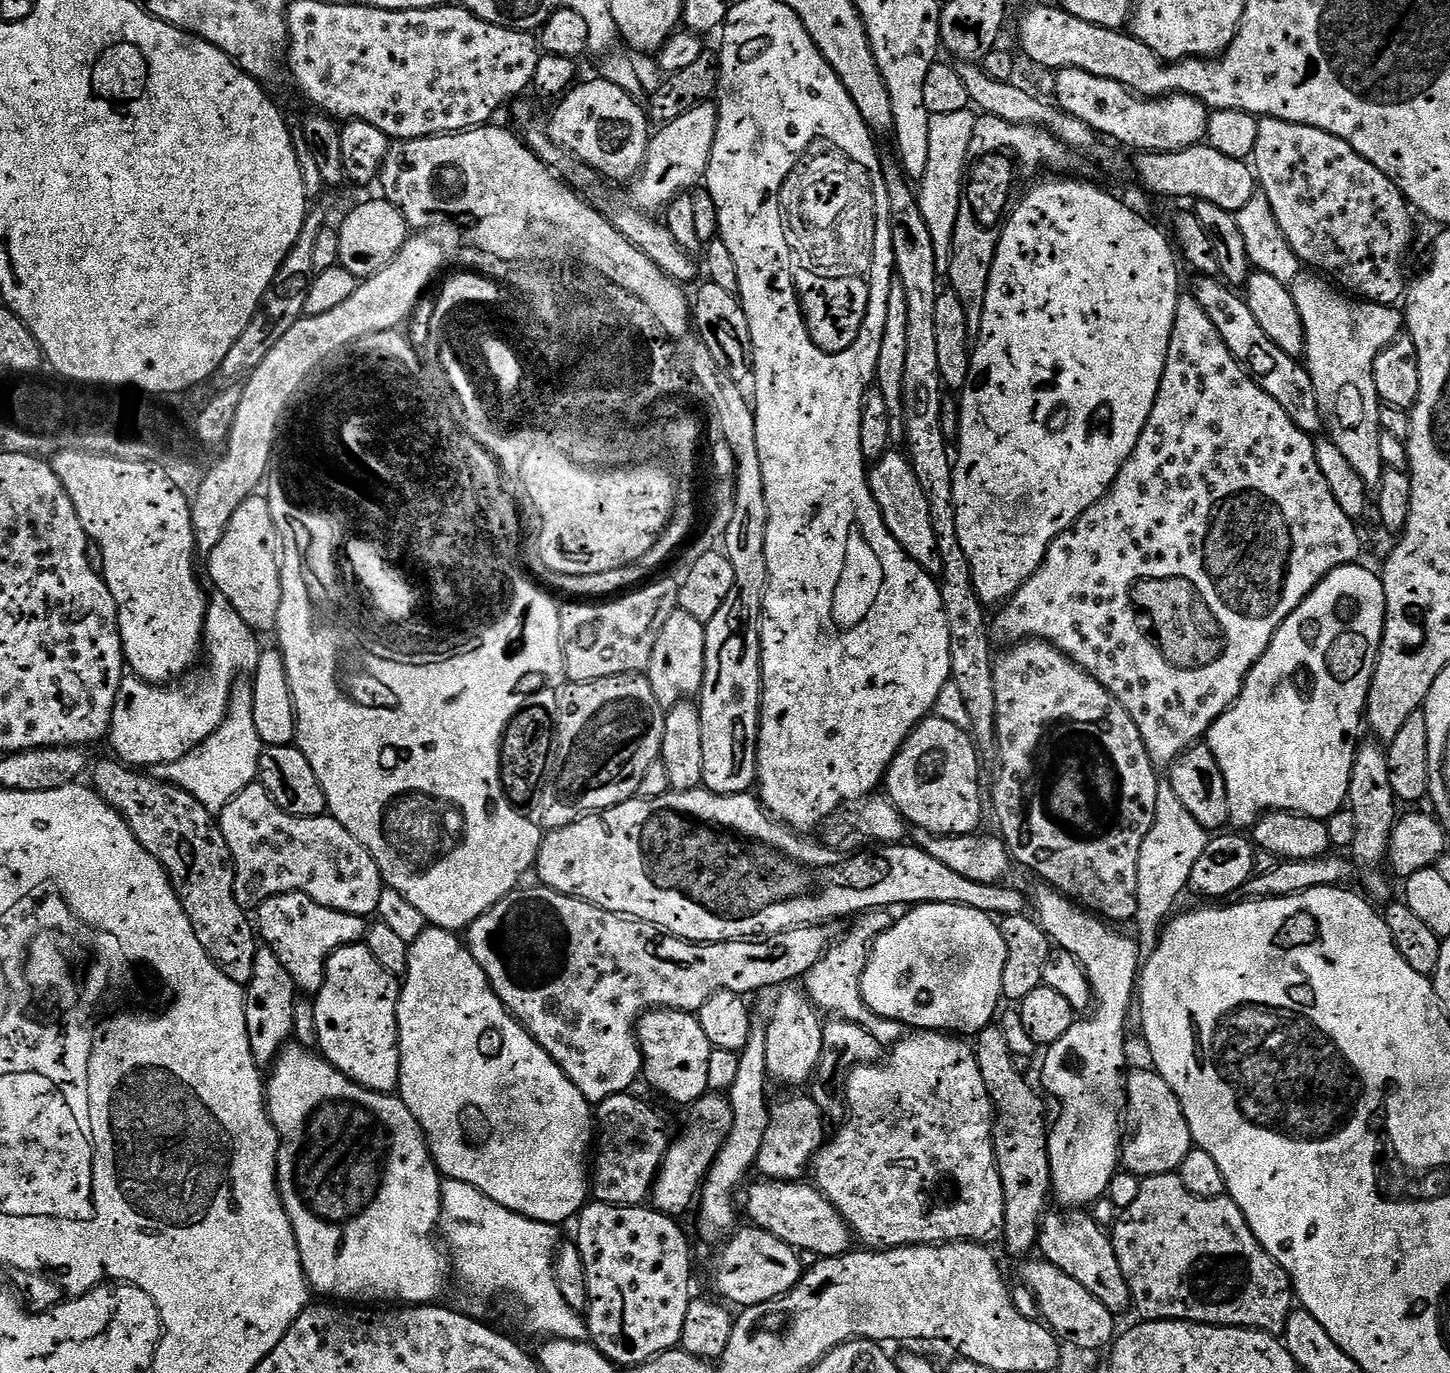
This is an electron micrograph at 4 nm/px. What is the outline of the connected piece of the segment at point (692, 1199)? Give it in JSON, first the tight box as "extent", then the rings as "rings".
{"extent":[650,1094,734,1218],"rings":[[[706,1094],[701,1100],[693,1102],[687,1112],[688,1125],[677,1140],[675,1137],[669,1143],[650,1193],[651,1207],[673,1218],[680,1218],[691,1204],[693,1207],[697,1203],[710,1166],[714,1158],[718,1158],[718,1150],[722,1150],[730,1134],[730,1126],[734,1124],[734,1110],[724,1094]]]}

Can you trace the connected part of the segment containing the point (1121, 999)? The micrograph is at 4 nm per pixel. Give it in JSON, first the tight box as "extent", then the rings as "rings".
{"extent":[1034,886,1142,1210],"rings":[[[1040,886],[1036,892],[1036,900],[1034,896],[1034,916],[1040,925],[1040,929],[1047,934],[1049,941],[1057,949],[1069,952],[1071,956],[1080,963],[1081,968],[1084,969],[1086,978],[1088,979],[1088,987],[1090,989],[1091,999],[1094,1001],[1094,1007],[1091,1009],[1092,1017],[1089,1020],[1084,1018],[1077,1019],[1076,1023],[1070,1026],[1070,1030],[1066,1030],[1066,1034],[1062,1034],[1062,1038],[1058,1038],[1058,1042],[1047,1045],[1044,1056],[1044,1088],[1043,1091],[1053,1096],[1058,1103],[1061,1104],[1060,1117],[1056,1120],[1056,1125],[1051,1125],[1048,1134],[1048,1161],[1050,1162],[1050,1174],[1052,1175],[1052,1190],[1051,1195],[1054,1197],[1061,1209],[1064,1210],[1084,1210],[1096,1203],[1098,1200],[1105,1199],[1108,1195],[1108,1187],[1111,1180],[1115,1178],[1118,1169],[1122,1164],[1122,1157],[1120,1155],[1120,1145],[1122,1143],[1122,1116],[1116,1113],[1116,1108],[1123,1109],[1126,1104],[1126,1071],[1124,1072],[1124,1027],[1128,1024],[1128,1011],[1133,1011],[1134,1008],[1134,993],[1138,988],[1138,973],[1142,968],[1142,952],[1136,949],[1137,941],[1131,940],[1128,936],[1119,936],[1116,932],[1111,932],[1109,925],[1103,919],[1097,918],[1093,913],[1083,909],[1079,904],[1068,899],[1062,892],[1056,891],[1051,886]]]}

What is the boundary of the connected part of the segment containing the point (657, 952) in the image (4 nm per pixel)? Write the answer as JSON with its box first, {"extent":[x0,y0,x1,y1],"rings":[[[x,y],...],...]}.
{"extent":[466,886,834,1106],"rings":[[[537,886],[534,890],[517,890],[511,892],[506,898],[502,898],[486,914],[477,918],[466,930],[466,947],[472,953],[473,958],[482,966],[482,970],[492,992],[504,1003],[505,1008],[516,1021],[528,1031],[554,1058],[557,1066],[566,1073],[582,1090],[582,1094],[588,1099],[588,1103],[598,1106],[606,1098],[611,1096],[623,1096],[629,1091],[628,1088],[635,1080],[639,1081],[642,1076],[642,1061],[640,1058],[640,1045],[636,1042],[636,1023],[639,1022],[643,1013],[649,1010],[671,1008],[673,1012],[699,1013],[709,998],[719,992],[733,992],[739,996],[747,997],[748,992],[760,992],[763,988],[779,989],[781,986],[791,985],[808,975],[808,971],[824,957],[833,943],[834,936],[828,933],[829,929],[824,926],[809,926],[807,928],[791,928],[785,932],[779,932],[777,936],[767,938],[753,938],[750,940],[731,940],[730,942],[718,942],[717,944],[692,944],[688,940],[679,940],[677,936],[665,934],[659,928],[653,928],[651,924],[643,920],[634,920],[627,916],[619,916],[613,912],[602,910],[593,904],[587,904],[576,896],[567,896],[556,892],[552,888]]]}

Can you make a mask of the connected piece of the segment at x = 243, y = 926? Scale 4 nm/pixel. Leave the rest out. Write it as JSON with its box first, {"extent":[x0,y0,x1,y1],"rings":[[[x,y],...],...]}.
{"extent":[91,759,258,986],"rings":[[[119,759],[95,761],[91,769],[91,787],[96,793],[125,820],[138,842],[142,842],[145,850],[156,859],[168,872],[172,888],[180,904],[184,907],[186,918],[206,954],[222,970],[230,982],[247,986],[254,974],[254,958],[258,947],[258,932],[248,921],[249,913],[236,900],[234,894],[234,866],[230,846],[226,846],[226,838],[222,838],[222,830],[214,819],[213,813],[206,811],[202,802],[198,802],[186,790],[177,788],[175,784],[165,784],[164,781],[148,774],[130,770],[128,765],[120,763]]]}

